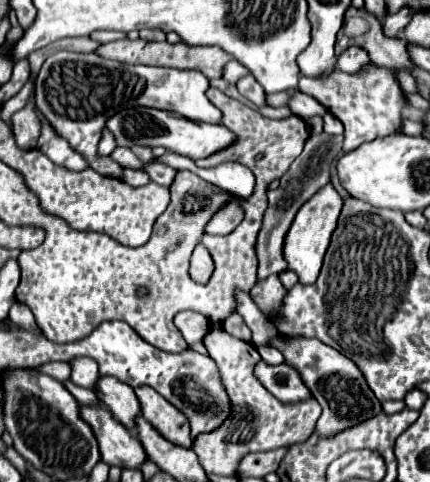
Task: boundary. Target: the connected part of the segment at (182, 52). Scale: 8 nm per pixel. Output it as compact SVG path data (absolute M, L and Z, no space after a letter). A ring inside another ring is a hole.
M122 39L122 41L114 41L114 43L106 43L100 45L98 55L106 57L106 59L116 59L122 63L142 63L142 65L158 65L158 67L174 67L174 69L196 69L200 73L204 73L208 79L214 77L222 77L222 67L232 59L230 55L226 55L222 49L218 47L190 47L186 43L156 43L156 41L130 41L130 39Z

